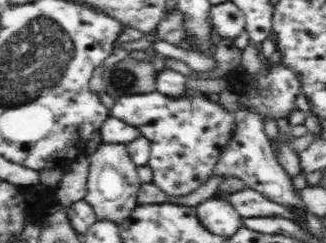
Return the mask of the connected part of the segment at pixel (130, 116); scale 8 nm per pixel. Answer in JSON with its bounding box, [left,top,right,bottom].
[110,91,233,196]

